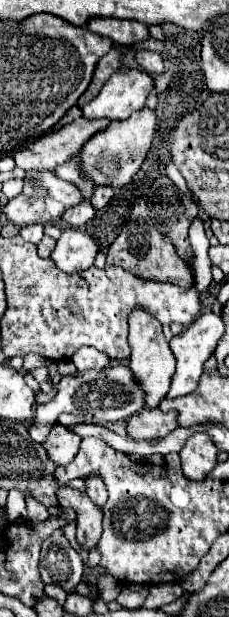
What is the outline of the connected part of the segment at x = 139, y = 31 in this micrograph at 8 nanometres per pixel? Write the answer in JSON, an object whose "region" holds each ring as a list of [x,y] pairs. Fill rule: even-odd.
{"region":[[[90,19],[86,27],[92,33],[112,39],[116,45],[134,45],[148,39],[148,27],[134,19]]]}

